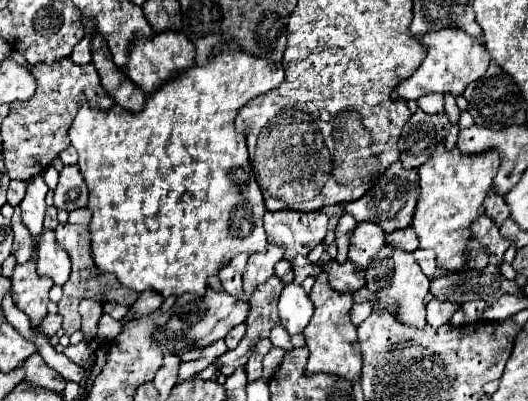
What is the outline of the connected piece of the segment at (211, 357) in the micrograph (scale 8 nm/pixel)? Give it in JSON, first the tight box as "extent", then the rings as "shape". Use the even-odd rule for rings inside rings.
{"extent":[197,339,227,369],"shape":[[[221,339],[221,341],[215,341],[213,345],[207,345],[205,349],[203,349],[203,353],[201,353],[201,357],[197,359],[197,365],[199,365],[199,369],[205,369],[205,367],[209,367],[217,357],[221,357],[223,353],[227,351],[227,345],[225,345],[225,341]]]}

